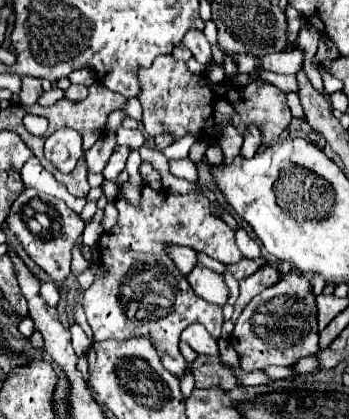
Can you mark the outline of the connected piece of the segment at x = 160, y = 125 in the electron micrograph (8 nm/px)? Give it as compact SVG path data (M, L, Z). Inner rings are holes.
M171 54L159 56L153 62L153 66L149 66L149 68L139 68L137 80L139 80L139 102L143 106L141 122L143 122L143 128L147 130L149 136L171 134L175 140L181 140L183 136L191 134L195 140L205 140L205 136L207 136L207 140L217 140L223 136L223 128L227 124L233 124L241 136L245 134L245 130L249 126L255 124L261 130L263 146L269 146L269 144L277 142L277 138L283 134L283 130L293 120L291 110L285 102L285 94L279 88L275 88L273 84L269 84L265 80L257 80L257 82L251 82L241 88L237 84L227 86L227 82L211 84L205 74L193 74L183 60L175 60Z

